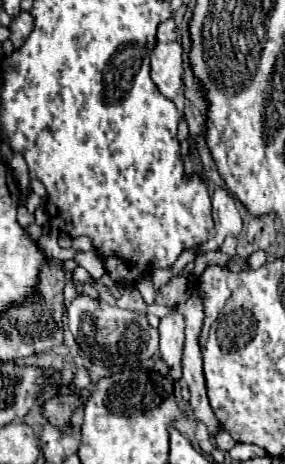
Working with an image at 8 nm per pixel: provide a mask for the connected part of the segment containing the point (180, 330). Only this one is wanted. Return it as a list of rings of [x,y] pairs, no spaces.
[[[178,311],[160,319],[160,355],[170,367],[174,379],[182,377],[182,347],[184,347],[184,315]]]

